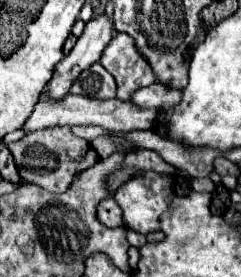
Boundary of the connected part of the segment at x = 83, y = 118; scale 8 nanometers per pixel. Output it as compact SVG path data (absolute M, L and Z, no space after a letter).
M42 93L32 115L26 119L22 129L26 133L38 131L38 129L48 129L54 125L94 125L102 127L104 131L110 133L130 133L136 129L152 129L156 119L156 109L140 109L132 103L120 101L120 99L108 99L108 101L96 101L90 97L80 97L80 95L64 95L62 99L52 99L48 93Z

